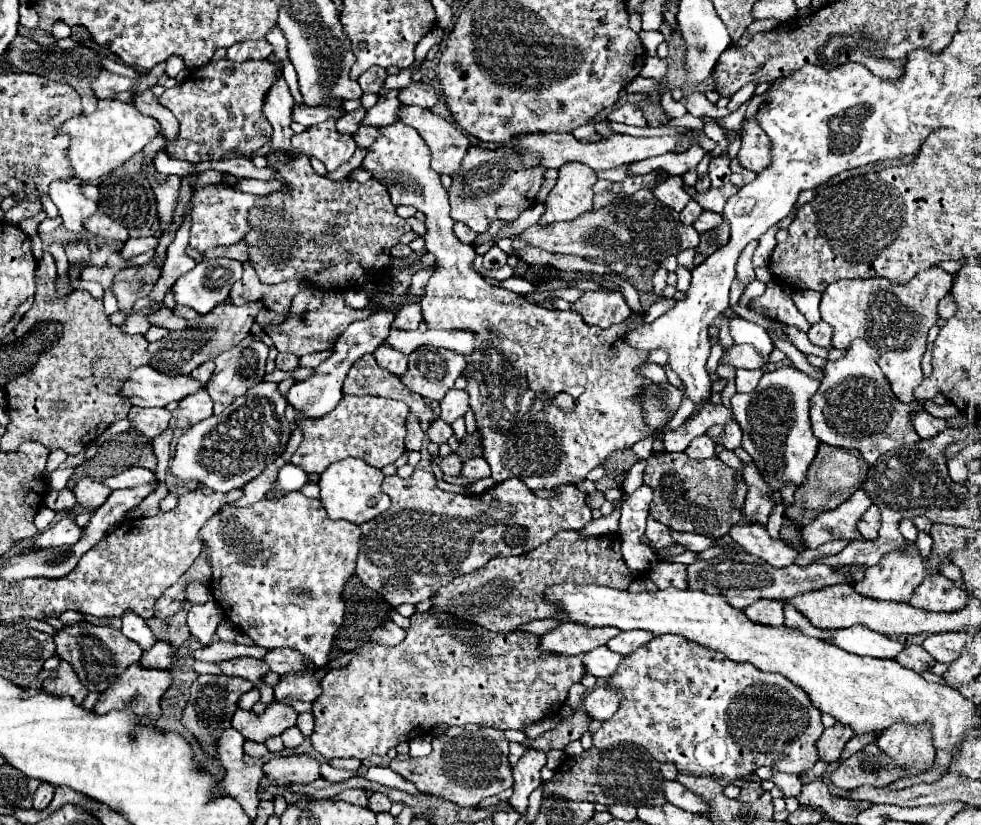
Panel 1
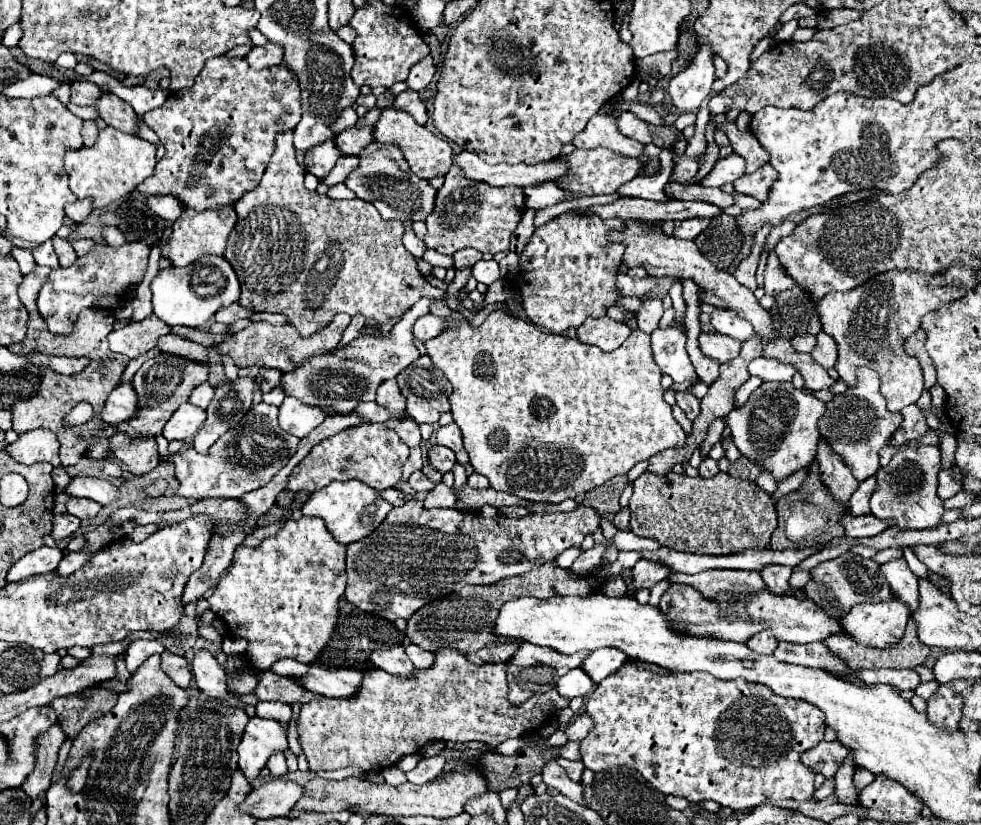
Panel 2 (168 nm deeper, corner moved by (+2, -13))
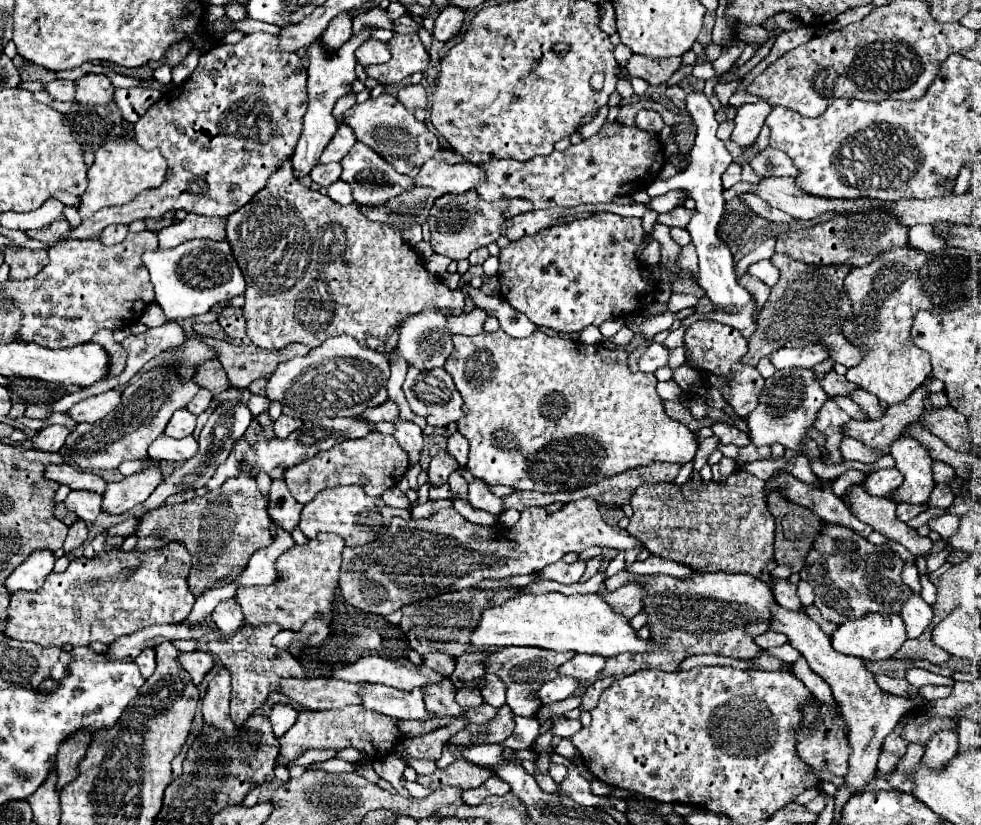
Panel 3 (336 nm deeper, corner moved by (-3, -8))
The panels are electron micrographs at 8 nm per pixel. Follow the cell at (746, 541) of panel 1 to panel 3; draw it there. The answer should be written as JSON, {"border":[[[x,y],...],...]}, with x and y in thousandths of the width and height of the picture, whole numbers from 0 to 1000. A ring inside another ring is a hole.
{"border":[[[784,701],[784,703],[788,705],[788,722],[798,737],[802,737],[802,739],[817,737],[810,708],[806,708],[802,701]]]}

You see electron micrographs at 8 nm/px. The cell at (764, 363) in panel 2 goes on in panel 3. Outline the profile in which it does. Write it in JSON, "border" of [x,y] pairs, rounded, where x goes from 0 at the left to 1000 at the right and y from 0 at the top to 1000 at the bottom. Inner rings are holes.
{"border":[[[827,417],[821,422],[794,422],[786,429],[786,441],[790,446],[829,446],[843,434],[837,417]]]}

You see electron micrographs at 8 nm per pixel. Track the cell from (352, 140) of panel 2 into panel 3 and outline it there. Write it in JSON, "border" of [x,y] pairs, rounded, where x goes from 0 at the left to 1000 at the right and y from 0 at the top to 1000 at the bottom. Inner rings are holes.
{"border":[[[346,150],[344,162],[339,165],[335,177],[327,187],[327,196],[329,199],[333,199],[333,196],[346,196],[362,177],[362,172],[364,172],[364,167],[362,167],[360,155],[354,153],[354,150]]]}

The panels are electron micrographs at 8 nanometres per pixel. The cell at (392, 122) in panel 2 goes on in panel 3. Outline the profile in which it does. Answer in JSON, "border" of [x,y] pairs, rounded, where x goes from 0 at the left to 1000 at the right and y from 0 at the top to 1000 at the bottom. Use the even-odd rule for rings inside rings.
{"border":[[[394,112],[382,121],[376,119],[370,126],[362,126],[362,131],[354,133],[350,148],[362,155],[366,172],[378,177],[392,194],[397,194],[397,199],[403,199],[403,204],[411,211],[417,211],[421,204],[429,204],[431,196],[441,192],[441,187],[450,179],[445,165],[431,148],[427,148],[403,116]]]}

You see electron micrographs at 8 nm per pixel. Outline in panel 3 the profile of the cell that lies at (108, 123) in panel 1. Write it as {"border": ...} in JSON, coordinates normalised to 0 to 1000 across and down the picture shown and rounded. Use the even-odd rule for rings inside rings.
{"border":[[[115,167],[109,170],[105,177],[99,179],[97,194],[91,204],[91,225],[87,235],[83,238],[83,250],[81,259],[85,267],[93,264],[99,255],[105,250],[115,250],[115,247],[129,247],[136,242],[142,233],[150,228],[158,228],[166,221],[170,206],[170,196],[164,189],[162,182],[148,182],[140,175],[138,167]]]}

